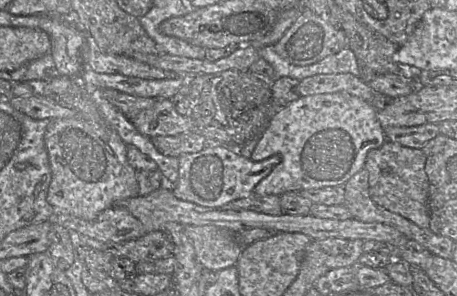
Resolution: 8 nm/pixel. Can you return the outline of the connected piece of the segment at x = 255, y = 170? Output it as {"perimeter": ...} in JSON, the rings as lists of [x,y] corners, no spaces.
{"perimeter":[[[211,144],[200,152],[182,154],[178,160],[179,177],[171,187],[174,196],[200,206],[221,207],[250,196],[256,185],[281,162],[282,157],[277,154],[255,162],[235,153],[231,147]]]}

